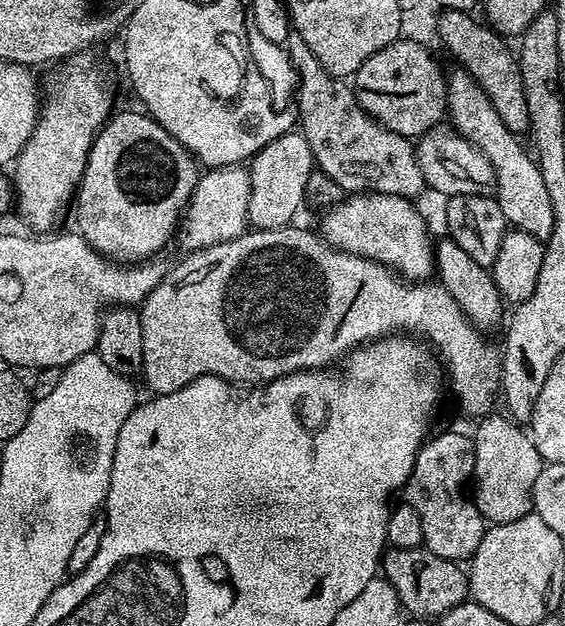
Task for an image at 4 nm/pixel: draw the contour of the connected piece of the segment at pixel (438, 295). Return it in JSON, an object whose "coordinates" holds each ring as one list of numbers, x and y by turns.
{"coordinates":[[263,228,261,230,247,230,242,235,232,238,228,242,213,244,207,248,199,248,197,252,183,255,183,260,178,265,171,267,164,279,148,294,140,305,142,317,142,329,144,330,144,350,142,351,141,379,146,379,146,384,151,388,154,396,172,394,184,386,191,384,201,376,218,376,221,380,228,380,239,386,261,386,270,381,287,376,293,372,305,372,307,370,321,370,334,365,343,359,355,348,368,344,372,340,380,340,391,334,418,334,423,332,425,339,436,349,440,357,441,367,448,377,448,388,454,391,458,399,458,408,466,416,481,418,491,415,494,399,500,396,502,383,502,358,497,343,486,344,481,331,470,323,470,319,462,313,462,308,456,306,452,294,443,288,438,282,411,282,398,275,393,268,385,268,380,262,369,260,363,256,357,256,351,252,339,252,337,248,331,248,321,235,309,232,306,228]]}

